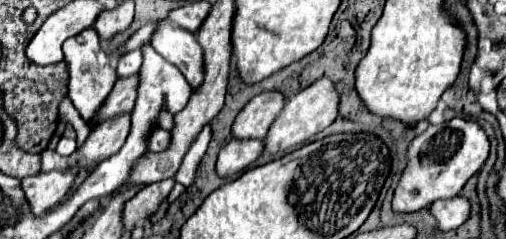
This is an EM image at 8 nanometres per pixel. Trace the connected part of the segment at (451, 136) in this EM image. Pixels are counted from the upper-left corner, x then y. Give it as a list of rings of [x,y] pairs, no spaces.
[[[456,117],[440,125],[430,125],[408,149],[408,165],[396,187],[392,209],[396,213],[412,213],[428,207],[436,199],[450,199],[458,195],[464,183],[484,165],[488,153],[490,141],[476,121]]]

